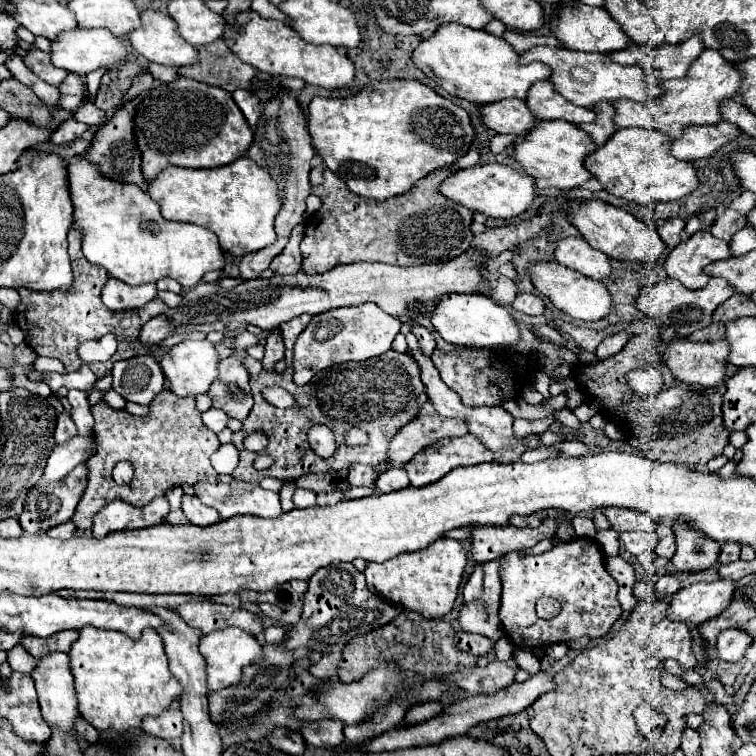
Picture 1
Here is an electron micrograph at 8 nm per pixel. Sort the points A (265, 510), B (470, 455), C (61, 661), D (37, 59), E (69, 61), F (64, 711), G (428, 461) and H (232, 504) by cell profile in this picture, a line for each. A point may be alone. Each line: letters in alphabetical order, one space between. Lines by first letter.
A H
B G
C F
D
E

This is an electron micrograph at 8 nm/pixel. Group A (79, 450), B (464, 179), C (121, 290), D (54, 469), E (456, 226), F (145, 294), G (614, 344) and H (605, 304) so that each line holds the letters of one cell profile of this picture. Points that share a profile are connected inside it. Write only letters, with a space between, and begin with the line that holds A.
A D
B
C F
E
G
H

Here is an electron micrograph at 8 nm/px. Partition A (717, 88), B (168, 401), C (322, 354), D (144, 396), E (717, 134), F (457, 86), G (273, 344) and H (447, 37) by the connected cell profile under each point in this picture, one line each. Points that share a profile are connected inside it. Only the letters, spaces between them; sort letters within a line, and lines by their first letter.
A
B
C
D
E
F H
G

